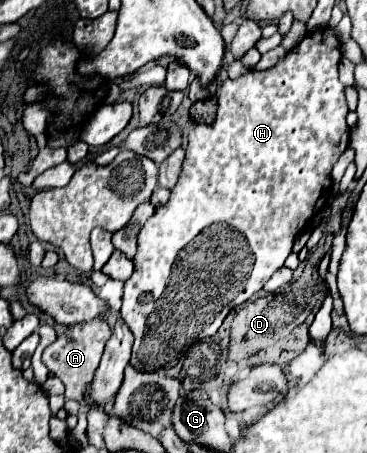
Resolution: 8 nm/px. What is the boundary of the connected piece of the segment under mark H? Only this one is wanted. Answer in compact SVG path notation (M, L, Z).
M326 27L326 29L318 29L314 33L308 33L274 67L270 67L266 71L248 73L248 75L238 77L238 79L226 79L222 83L222 87L218 91L216 121L212 125L198 123L194 127L194 131L188 135L186 159L184 159L184 165L182 165L180 179L178 179L176 187L172 189L170 201L168 201L168 205L156 209L156 213L146 221L146 225L142 227L142 231L138 235L138 251L136 251L136 257L134 257L134 273L124 283L124 297L122 297L122 309L120 309L120 317L124 319L124 323L130 327L130 331L136 337L134 347L132 347L132 361L130 361L130 365L134 369L156 371L156 369L162 369L162 367L174 367L190 345L212 337L220 329L224 317L234 307L246 303L256 291L260 291L264 287L264 283L280 267L284 267L284 261L290 255L294 239L298 237L298 233L308 225L308 221L314 215L318 215L318 211L324 207L324 203L328 203L330 191L332 191L332 179L330 179L332 167L350 143L350 129L346 125L348 105L346 105L346 97L344 97L344 85L338 81L338 61L340 59L342 59L340 41Z

